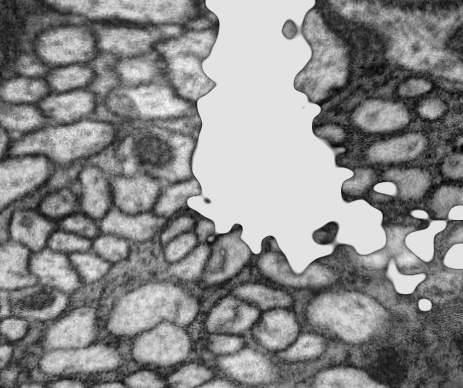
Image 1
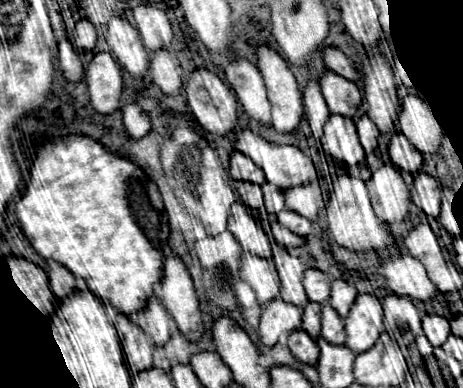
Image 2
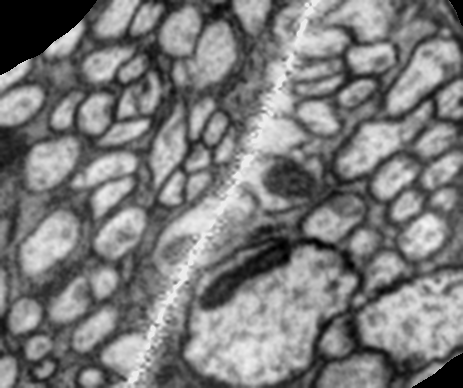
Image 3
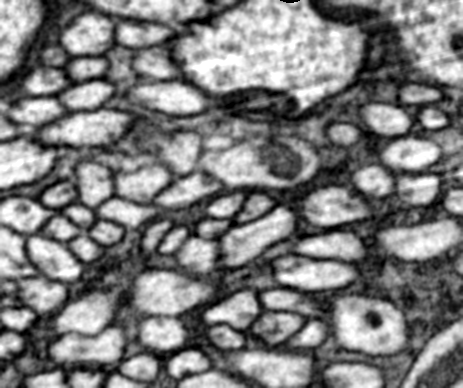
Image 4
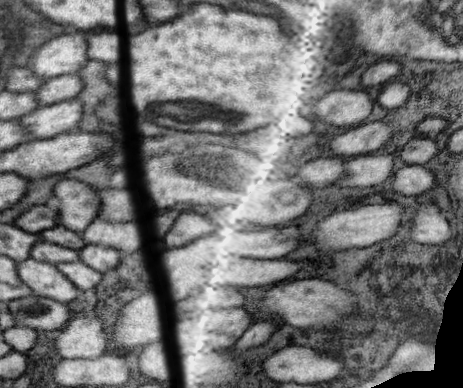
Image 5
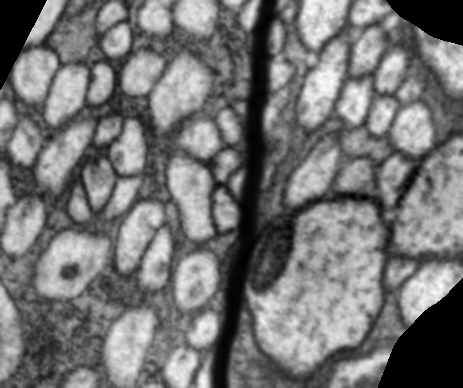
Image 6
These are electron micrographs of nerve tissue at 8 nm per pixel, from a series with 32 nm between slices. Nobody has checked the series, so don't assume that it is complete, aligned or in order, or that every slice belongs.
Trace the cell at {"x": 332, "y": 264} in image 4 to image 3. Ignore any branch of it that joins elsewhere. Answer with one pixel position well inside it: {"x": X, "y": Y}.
{"x": 110, "y": 164}

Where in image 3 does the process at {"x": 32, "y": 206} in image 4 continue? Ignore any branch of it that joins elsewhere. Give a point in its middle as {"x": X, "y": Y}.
{"x": 374, "y": 58}

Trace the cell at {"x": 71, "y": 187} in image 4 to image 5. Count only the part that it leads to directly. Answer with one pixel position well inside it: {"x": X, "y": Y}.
{"x": 42, "y": 216}

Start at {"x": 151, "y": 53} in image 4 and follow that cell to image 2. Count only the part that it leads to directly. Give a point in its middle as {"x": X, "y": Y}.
{"x": 156, "y": 321}

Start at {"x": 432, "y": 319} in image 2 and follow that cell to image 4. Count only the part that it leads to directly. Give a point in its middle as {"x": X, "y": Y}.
{"x": 13, "y": 319}

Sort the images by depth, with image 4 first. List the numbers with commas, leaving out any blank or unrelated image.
4, 6, 2, 5, 1, 3

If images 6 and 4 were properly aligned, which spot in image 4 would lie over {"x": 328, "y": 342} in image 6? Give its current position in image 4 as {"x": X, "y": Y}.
{"x": 314, "y": 26}

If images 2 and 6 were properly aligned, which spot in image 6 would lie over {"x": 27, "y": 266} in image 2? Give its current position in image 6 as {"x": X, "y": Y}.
{"x": 406, "y": 300}

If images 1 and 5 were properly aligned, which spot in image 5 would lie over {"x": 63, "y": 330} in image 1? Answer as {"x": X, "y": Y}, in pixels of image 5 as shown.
{"x": 69, "y": 341}

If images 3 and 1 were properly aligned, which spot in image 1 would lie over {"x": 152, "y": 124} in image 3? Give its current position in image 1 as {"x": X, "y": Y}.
{"x": 231, "y": 287}

